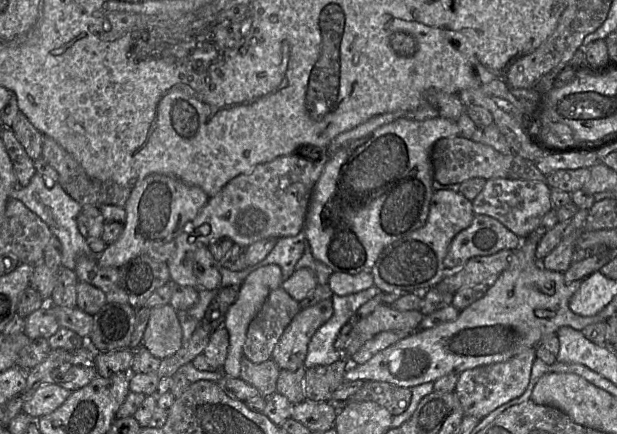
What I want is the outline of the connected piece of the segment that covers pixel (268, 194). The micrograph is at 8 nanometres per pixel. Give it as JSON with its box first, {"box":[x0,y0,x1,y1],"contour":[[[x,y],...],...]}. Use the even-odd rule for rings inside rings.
{"box":[166,148,327,287],"contour":[[[310,148],[309,153],[277,157],[230,180],[174,238],[175,250],[166,262],[170,282],[197,287],[192,270],[193,253],[219,238],[229,238],[246,248],[266,238],[295,236],[301,232],[313,187],[327,160],[326,148]]]}

